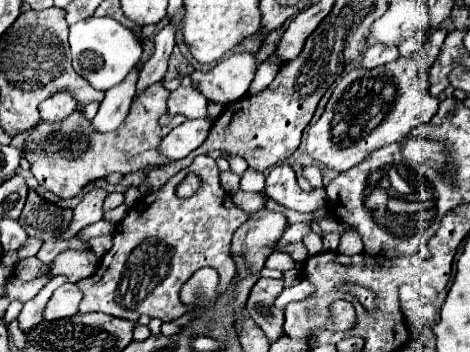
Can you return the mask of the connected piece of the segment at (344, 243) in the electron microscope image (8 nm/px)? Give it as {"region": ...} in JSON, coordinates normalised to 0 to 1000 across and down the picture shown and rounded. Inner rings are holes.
{"region":[[[755,653],[728,662],[719,719],[751,727],[766,722],[770,713],[772,688]]]}

